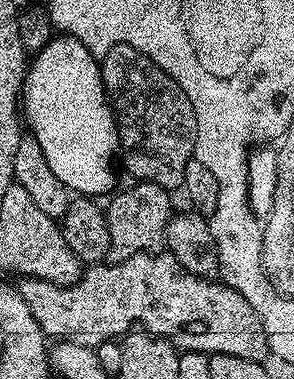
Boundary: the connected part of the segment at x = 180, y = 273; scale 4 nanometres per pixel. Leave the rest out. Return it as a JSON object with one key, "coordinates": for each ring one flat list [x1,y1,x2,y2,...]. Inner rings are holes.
{"coordinates":[[142,251,122,263,87,266,82,278,70,287,23,278,16,290,32,309,43,335,54,341,96,349,101,343,125,336,139,323,143,332,168,339,182,351,244,357,254,363,262,363,270,355,268,337,256,309,236,289,188,273,172,254,158,254,162,253]]}

